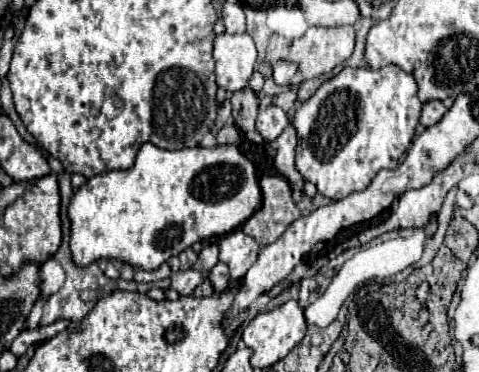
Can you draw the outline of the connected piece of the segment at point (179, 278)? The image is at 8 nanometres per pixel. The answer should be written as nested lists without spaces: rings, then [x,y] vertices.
[[[186,270],[186,272],[178,272],[172,278],[172,288],[180,294],[180,296],[190,296],[194,292],[194,288],[206,278],[204,272],[196,272],[196,270]]]

